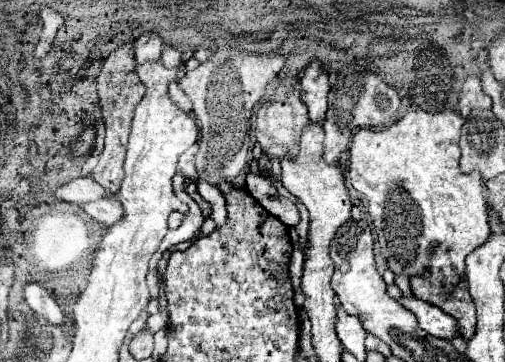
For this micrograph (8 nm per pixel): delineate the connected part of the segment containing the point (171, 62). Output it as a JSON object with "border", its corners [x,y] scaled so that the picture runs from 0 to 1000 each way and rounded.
{"border":[[[329,124],[329,130],[325,130],[325,141],[321,141],[321,174],[325,174],[329,185],[352,185],[352,180],[360,174],[356,152],[360,152],[360,146],[356,146],[352,135],[345,135],[345,130]]]}

